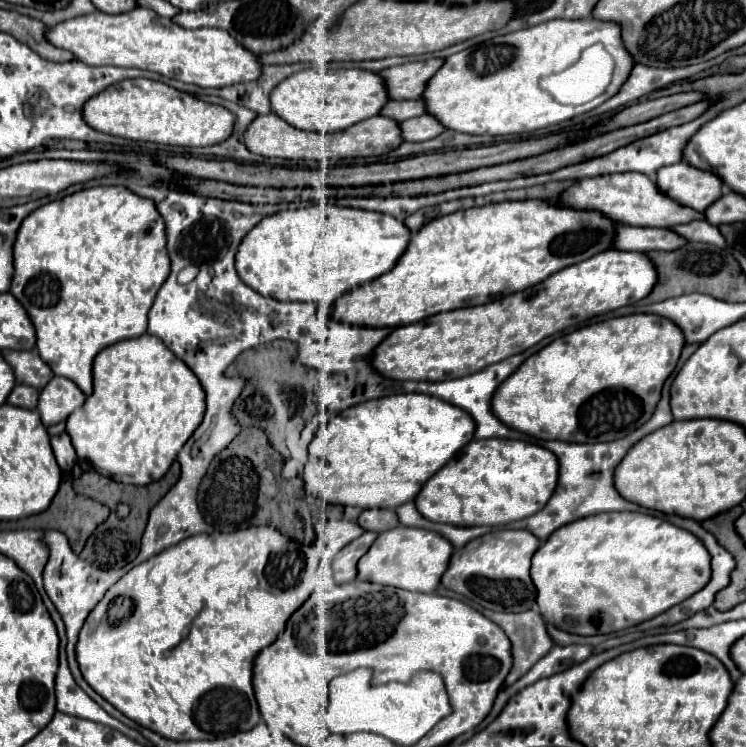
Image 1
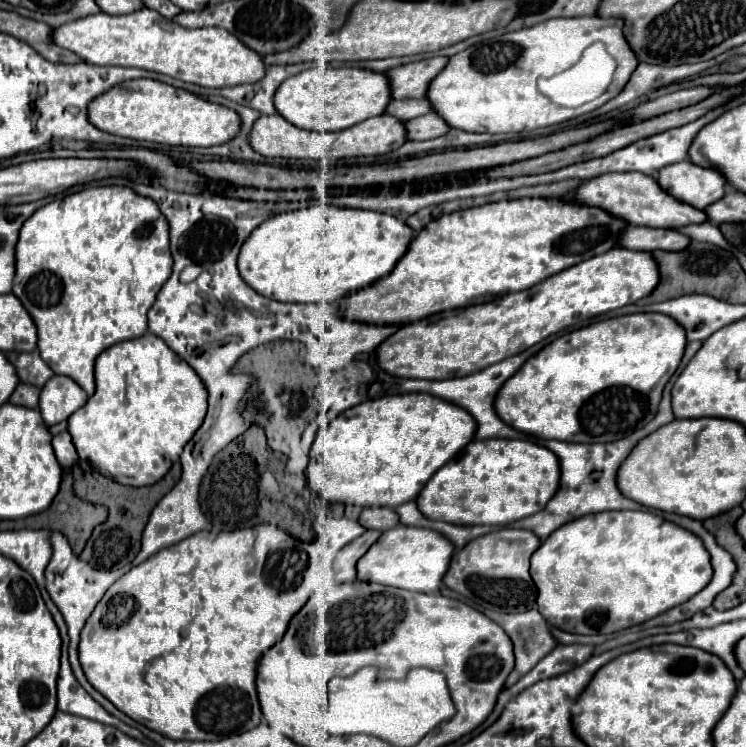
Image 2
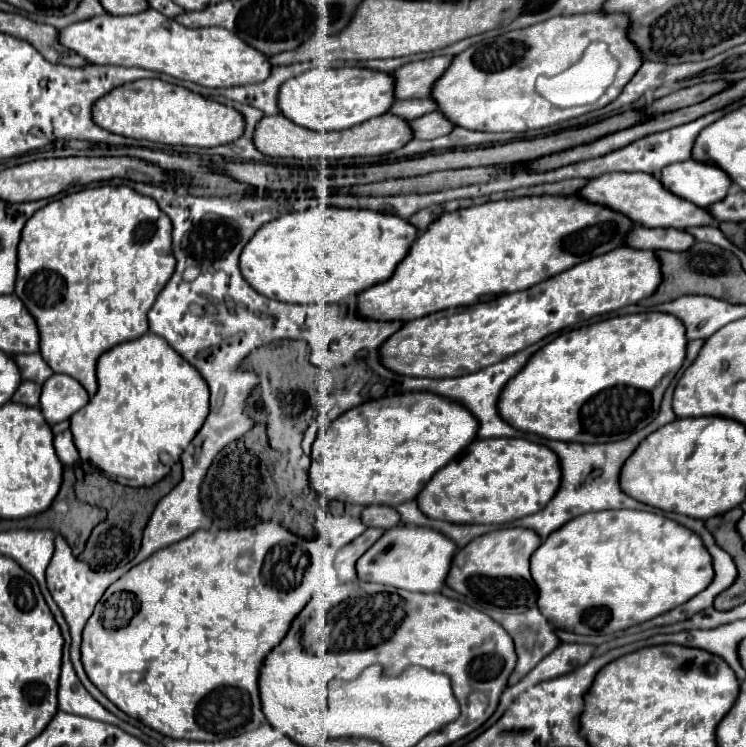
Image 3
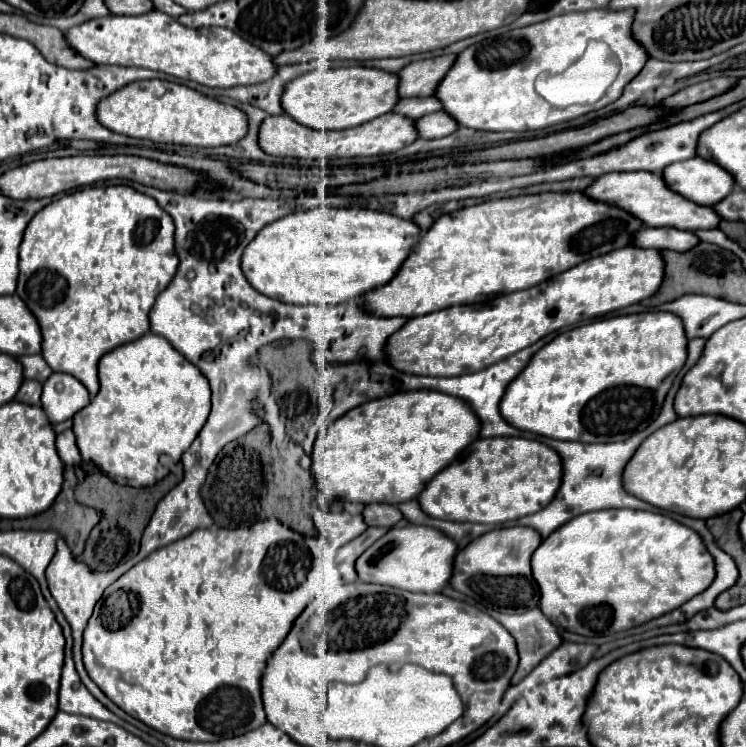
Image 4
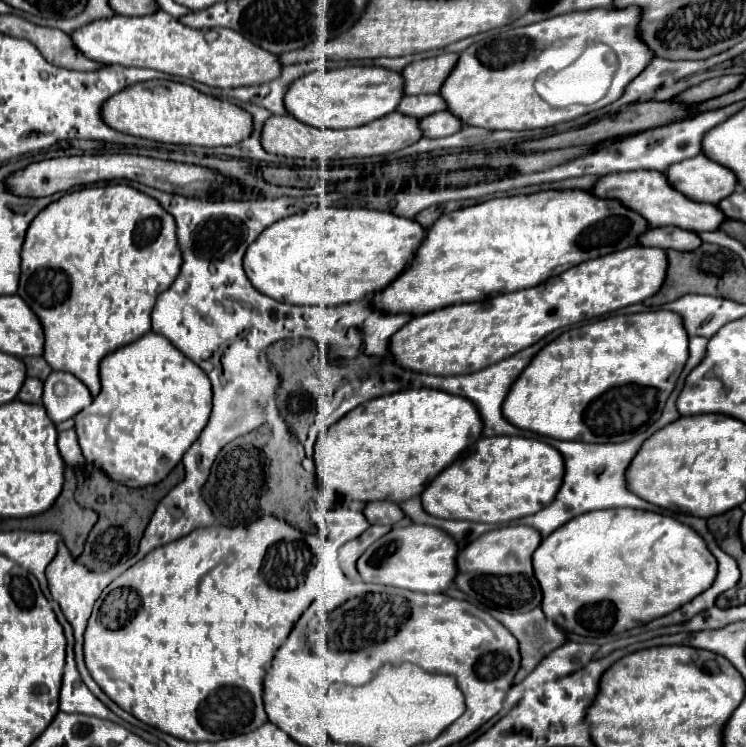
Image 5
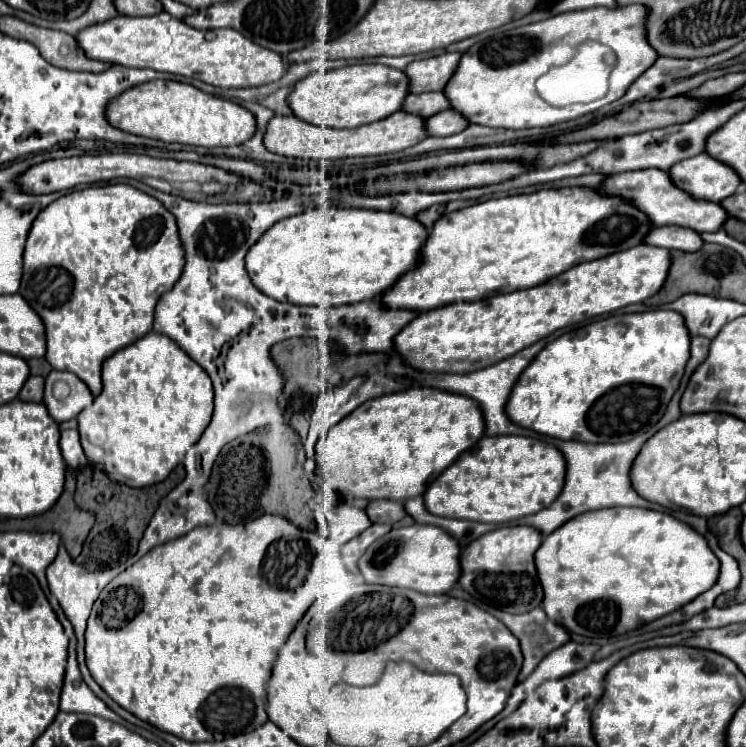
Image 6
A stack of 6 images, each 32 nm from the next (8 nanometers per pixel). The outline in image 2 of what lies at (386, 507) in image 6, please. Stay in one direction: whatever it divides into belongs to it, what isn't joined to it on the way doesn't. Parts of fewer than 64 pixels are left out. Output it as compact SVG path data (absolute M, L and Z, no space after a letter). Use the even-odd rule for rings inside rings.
M374 506L374 508L364 508L360 518L358 518L358 522L364 528L368 528L368 530L384 532L388 528L398 526L400 520L398 520L398 514L392 508L378 508L378 506Z

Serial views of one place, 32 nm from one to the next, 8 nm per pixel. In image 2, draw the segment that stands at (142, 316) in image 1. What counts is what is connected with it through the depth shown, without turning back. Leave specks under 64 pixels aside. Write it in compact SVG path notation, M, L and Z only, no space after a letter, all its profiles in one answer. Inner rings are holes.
M96 186L96 188L84 188L80 192L68 194L62 200L54 200L42 208L38 208L20 228L20 236L16 242L16 276L14 276L14 286L12 286L12 294L22 302L22 306L28 310L28 314L32 316L36 328L38 328L38 352L42 356L42 360L46 360L46 364L54 370L54 374L64 374L72 380L76 380L76 384L80 384L80 388L84 388L84 392L88 396L94 394L94 360L96 356L110 348L112 344L124 342L128 338L138 338L146 332L148 324L146 324L146 314L154 304L154 298L158 294L158 290L162 288L162 284L168 280L168 276L172 274L172 256L170 256L170 248L168 248L168 222L162 216L162 212L158 210L156 202L144 196L138 196L134 190L130 190L128 186Z

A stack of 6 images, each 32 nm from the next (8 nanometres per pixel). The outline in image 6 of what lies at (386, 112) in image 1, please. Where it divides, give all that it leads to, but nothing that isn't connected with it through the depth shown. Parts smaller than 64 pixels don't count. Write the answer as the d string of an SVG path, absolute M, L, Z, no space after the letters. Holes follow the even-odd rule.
M426 92L426 94L408 94L408 100L404 100L402 110L428 118L428 116L448 110L448 108L450 108L450 102L444 96L444 92Z

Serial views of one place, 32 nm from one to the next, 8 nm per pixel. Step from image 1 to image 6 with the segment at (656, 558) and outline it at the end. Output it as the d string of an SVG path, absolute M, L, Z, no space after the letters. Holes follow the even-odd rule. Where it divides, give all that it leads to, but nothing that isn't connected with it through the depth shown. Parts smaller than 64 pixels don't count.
M616 506L584 512L552 532L536 550L536 572L544 590L542 606L546 616L572 634L598 638L606 634L620 636L638 628L642 622L652 622L682 608L712 588L720 574L720 562L704 536L670 514Z

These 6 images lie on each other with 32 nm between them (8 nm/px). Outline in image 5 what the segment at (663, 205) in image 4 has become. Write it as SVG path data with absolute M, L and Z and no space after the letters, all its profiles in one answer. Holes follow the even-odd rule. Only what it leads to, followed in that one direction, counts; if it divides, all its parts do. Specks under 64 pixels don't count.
M636 170L606 174L594 184L594 188L590 188L590 192L606 200L620 200L620 204L624 204L626 208L640 212L640 216L644 216L644 220L648 220L650 226L678 226L692 232L706 232L716 230L724 222L724 214L714 204L692 202L690 198L674 190L662 172Z

